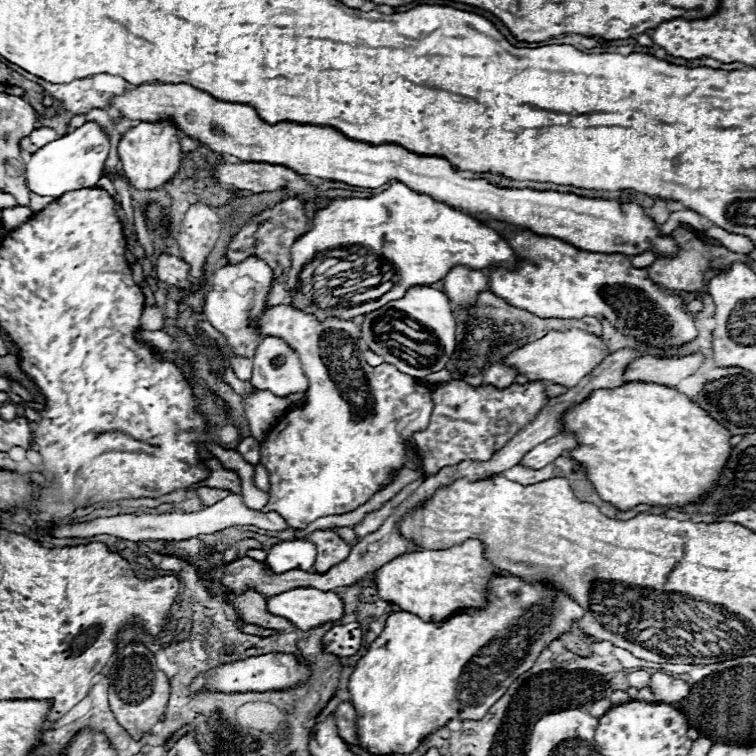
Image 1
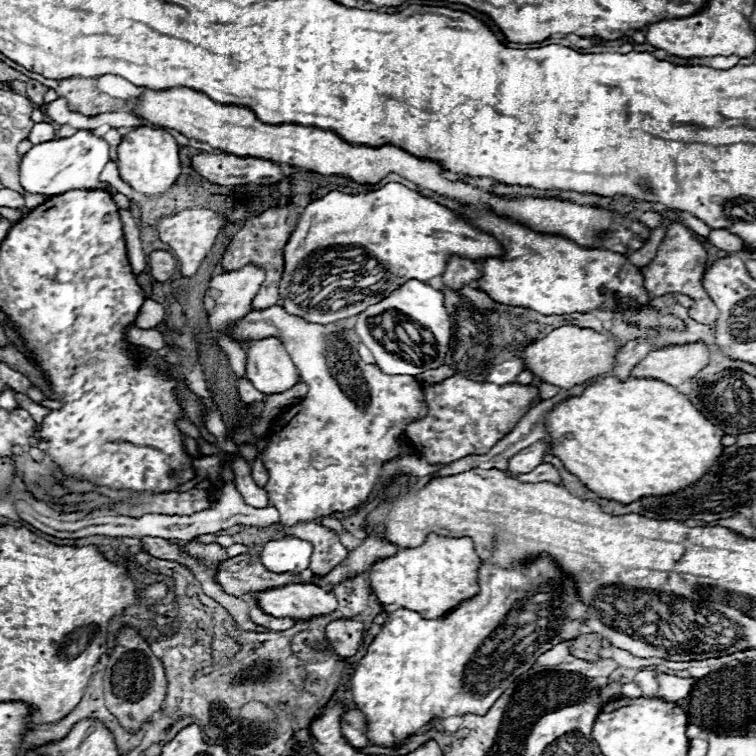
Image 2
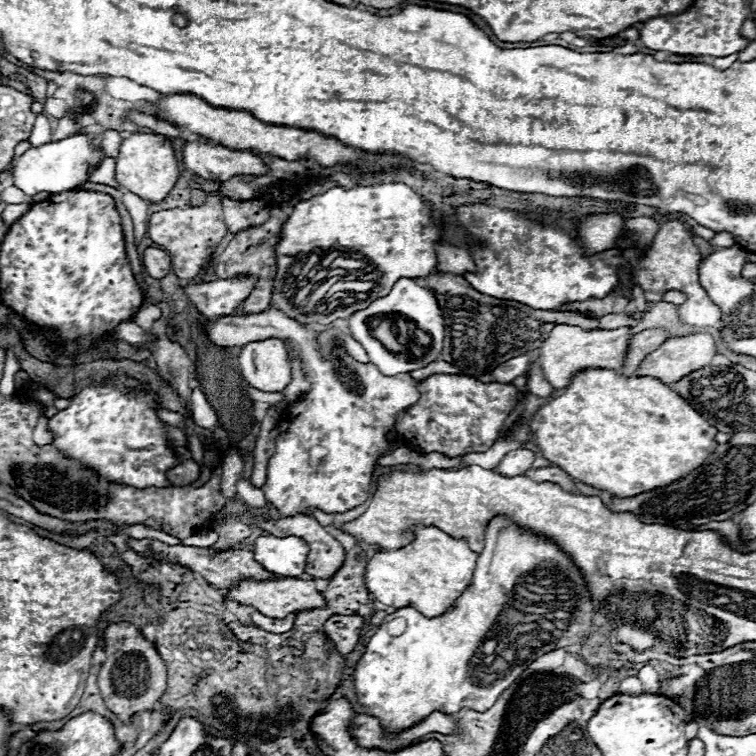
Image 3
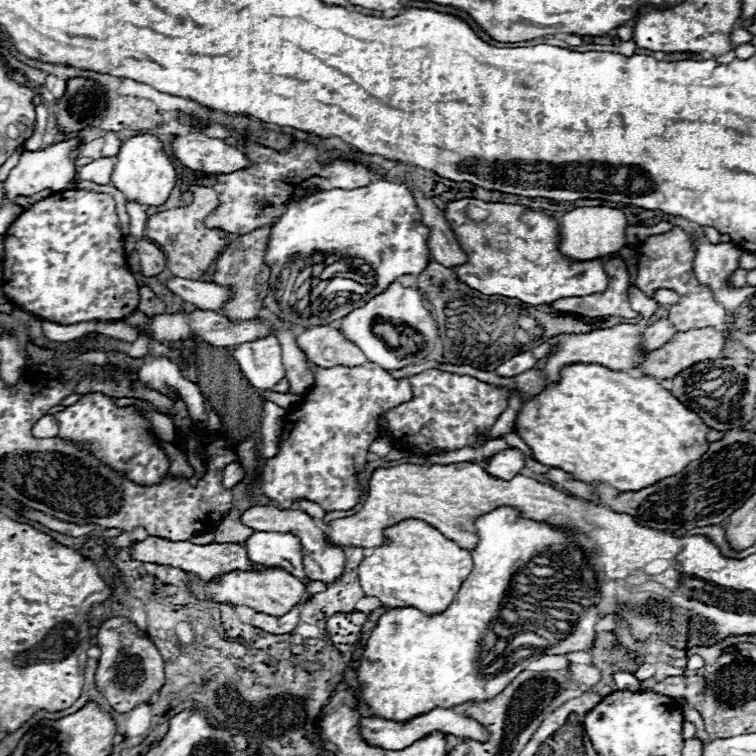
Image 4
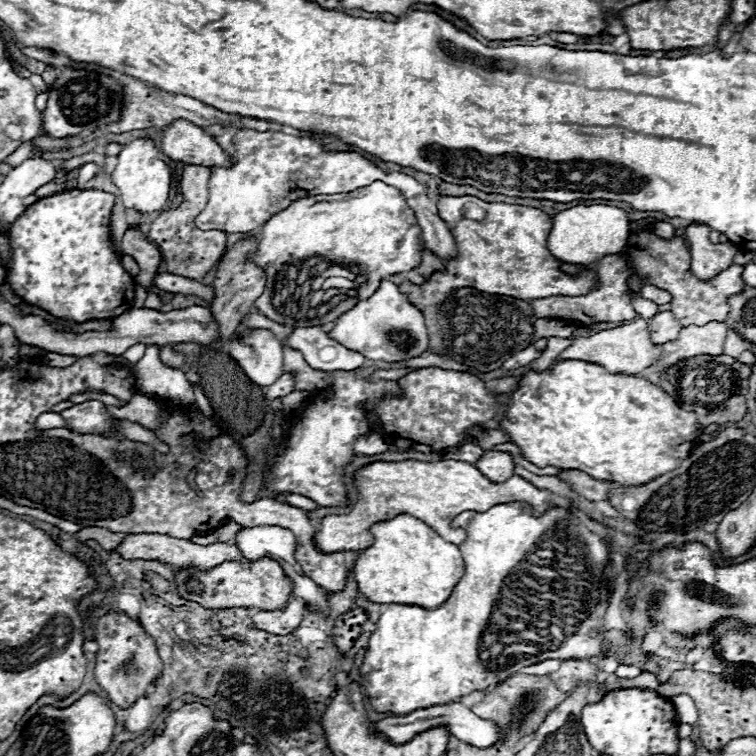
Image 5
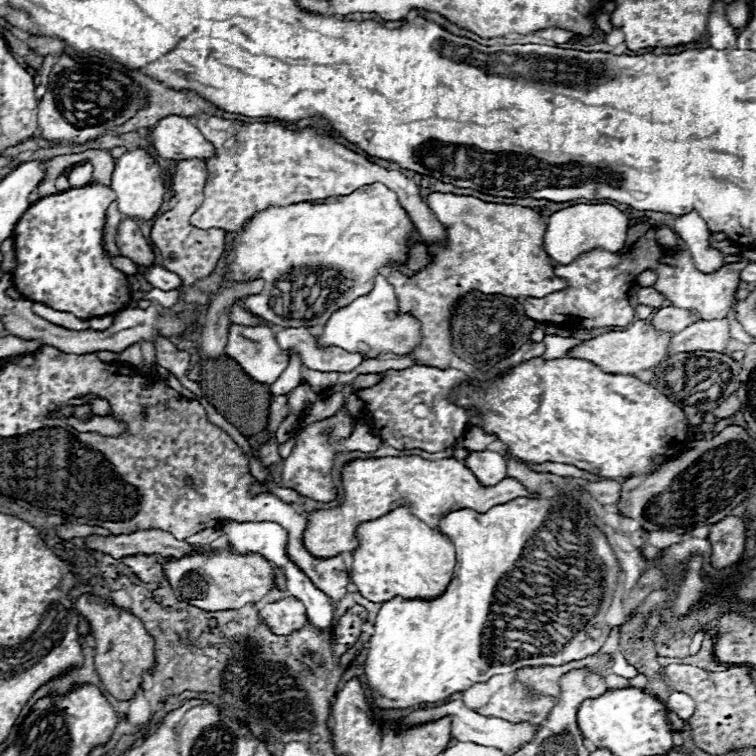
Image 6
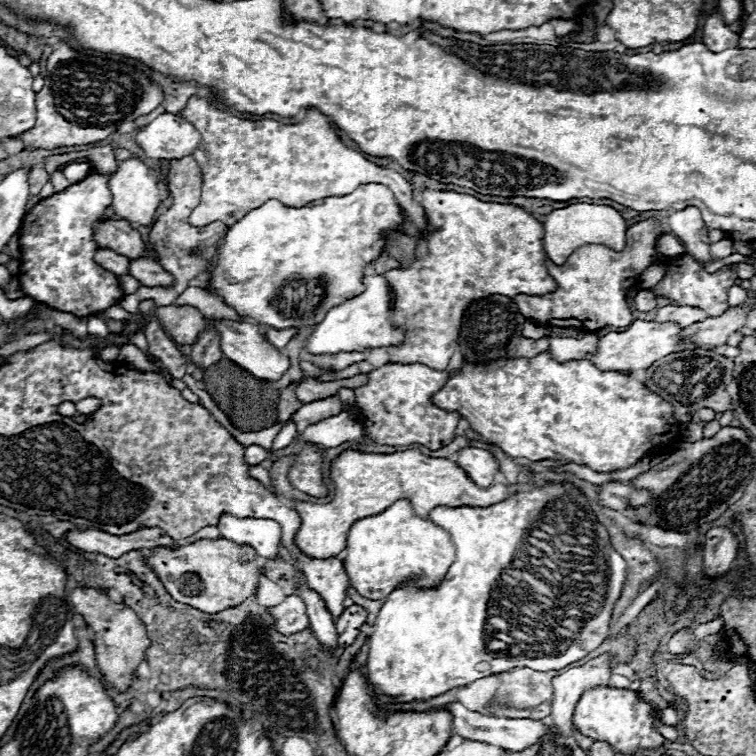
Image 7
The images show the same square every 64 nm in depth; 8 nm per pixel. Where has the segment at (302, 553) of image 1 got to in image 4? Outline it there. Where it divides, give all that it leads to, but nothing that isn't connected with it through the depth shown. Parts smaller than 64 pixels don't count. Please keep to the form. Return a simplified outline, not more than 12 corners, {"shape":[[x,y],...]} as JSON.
{"shape":[[254,532],[254,564],[278,566],[304,584],[302,544],[294,534]]}

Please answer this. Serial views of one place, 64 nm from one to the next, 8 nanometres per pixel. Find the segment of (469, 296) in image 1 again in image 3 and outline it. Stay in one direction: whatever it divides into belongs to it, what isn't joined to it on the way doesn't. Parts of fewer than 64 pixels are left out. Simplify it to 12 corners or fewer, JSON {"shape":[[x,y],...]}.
{"shape":[[440,242],[438,270],[456,276],[476,272],[468,250]]}

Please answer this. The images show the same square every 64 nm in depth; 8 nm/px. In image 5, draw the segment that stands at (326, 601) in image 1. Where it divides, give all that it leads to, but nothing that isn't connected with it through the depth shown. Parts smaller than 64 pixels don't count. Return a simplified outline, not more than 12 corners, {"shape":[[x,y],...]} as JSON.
{"shape":[[274,560],[182,568],[182,598],[204,608],[280,610],[292,580]]}

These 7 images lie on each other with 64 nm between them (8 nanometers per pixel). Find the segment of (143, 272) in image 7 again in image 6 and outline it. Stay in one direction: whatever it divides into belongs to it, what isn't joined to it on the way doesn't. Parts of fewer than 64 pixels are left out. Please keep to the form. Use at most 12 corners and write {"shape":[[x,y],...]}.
{"shape":[[158,264],[146,272],[154,288],[176,290],[180,276]]}

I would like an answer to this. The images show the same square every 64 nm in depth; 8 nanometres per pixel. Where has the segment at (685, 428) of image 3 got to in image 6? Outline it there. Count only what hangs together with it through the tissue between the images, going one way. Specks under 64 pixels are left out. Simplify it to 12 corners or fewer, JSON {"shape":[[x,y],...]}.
{"shape":[[532,358],[452,400],[524,462],[628,480],[694,426],[636,376]]}

